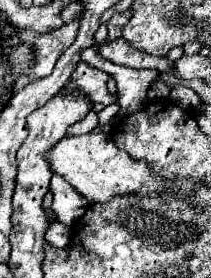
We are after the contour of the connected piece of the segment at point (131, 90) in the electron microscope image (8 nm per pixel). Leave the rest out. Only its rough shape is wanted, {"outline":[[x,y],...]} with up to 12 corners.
{"outline":[[93,48],[81,60],[115,78],[121,114],[147,102],[157,70],[133,70],[101,58]]}

